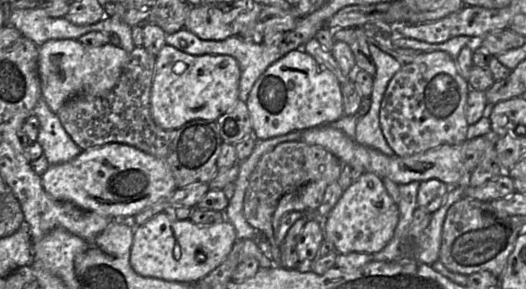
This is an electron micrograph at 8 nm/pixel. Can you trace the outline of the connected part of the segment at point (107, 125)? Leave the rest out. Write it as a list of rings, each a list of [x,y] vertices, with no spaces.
[[[135,46],[112,90],[102,96],[74,96],[56,114],[82,150],[113,142],[127,144],[166,162],[177,189],[197,183],[208,184],[219,171],[217,159],[223,144],[217,123],[196,119],[177,129],[160,128],[152,118],[150,107],[154,74],[155,56],[143,46]]]

